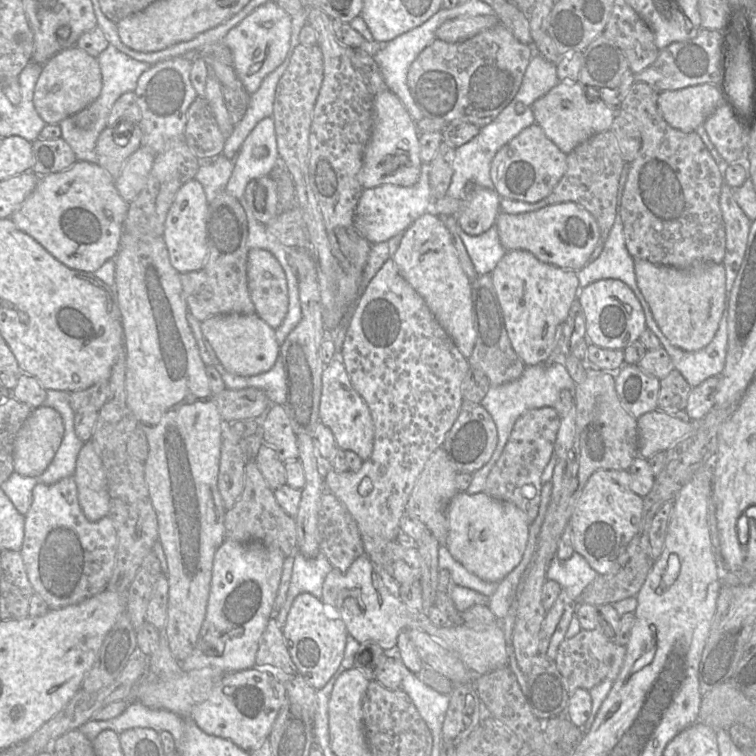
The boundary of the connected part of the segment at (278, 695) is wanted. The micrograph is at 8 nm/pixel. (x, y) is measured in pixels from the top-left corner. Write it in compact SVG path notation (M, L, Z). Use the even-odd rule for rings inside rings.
M261 665L225 673L207 699L193 708L191 718L206 734L228 739L242 750L252 751L268 738L281 707L286 703L286 689L268 672L271 667Z

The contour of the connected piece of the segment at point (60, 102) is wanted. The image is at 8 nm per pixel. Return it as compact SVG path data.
M73 46L63 49L43 65L34 89L34 106L46 124L59 124L87 108L100 95L102 74L97 59Z

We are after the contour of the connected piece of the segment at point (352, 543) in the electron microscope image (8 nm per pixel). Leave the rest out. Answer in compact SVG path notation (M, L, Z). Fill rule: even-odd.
M326 489L320 499L318 532L321 552L342 572L365 554L356 521L344 504Z

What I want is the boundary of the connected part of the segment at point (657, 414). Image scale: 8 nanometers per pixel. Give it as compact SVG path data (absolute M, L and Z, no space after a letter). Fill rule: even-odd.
M656 409L637 419L639 456L648 459L691 436L698 421L683 419Z

